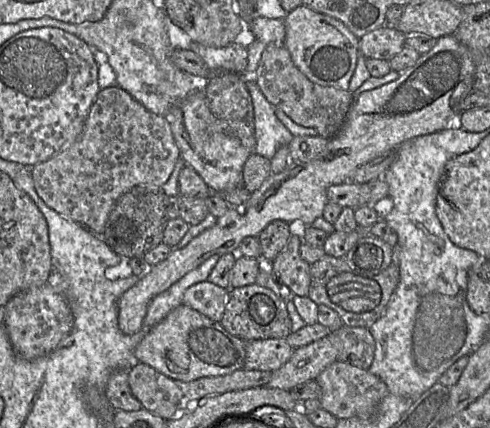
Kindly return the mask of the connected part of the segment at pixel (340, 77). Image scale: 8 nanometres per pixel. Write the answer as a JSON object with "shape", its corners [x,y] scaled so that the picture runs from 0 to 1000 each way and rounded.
{"shape":[[[620,12],[586,28],[580,107],[604,157],[637,192],[657,201],[710,210],[735,126],[733,89],[696,49],[645,28]]]}

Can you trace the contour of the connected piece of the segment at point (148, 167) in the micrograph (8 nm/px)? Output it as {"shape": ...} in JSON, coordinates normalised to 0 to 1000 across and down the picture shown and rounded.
{"shape":[[[243,201],[206,208],[161,320],[102,371],[65,388],[71,442],[96,481],[208,551],[237,470],[280,435],[331,439],[369,369],[343,280],[300,257]]]}

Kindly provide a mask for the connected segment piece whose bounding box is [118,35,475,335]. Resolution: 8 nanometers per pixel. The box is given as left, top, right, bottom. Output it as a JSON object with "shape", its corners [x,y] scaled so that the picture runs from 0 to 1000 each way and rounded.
{"shape":[[[910,82],[890,93],[882,114],[857,129],[851,145],[818,168],[808,187],[745,213],[724,227],[698,299],[667,334],[667,369],[649,369],[616,386],[590,381],[578,400],[565,407],[553,404],[531,439],[512,451],[500,488],[482,493],[478,486],[467,486],[433,530],[396,554],[378,577],[351,584],[337,607],[306,624],[273,668],[249,687],[241,703],[241,762],[247,776],[257,783],[280,778],[290,766],[306,703],[427,600],[482,591],[498,556],[524,554],[539,533],[563,514],[586,521],[614,514],[624,526],[635,526],[659,502],[663,479],[669,472],[667,442],[671,437],[710,425],[733,390],[786,357],[804,353],[816,336],[835,325],[882,313],[927,292],[937,271],[929,262],[929,243],[967,210],[967,175],[967,140],[955,110],[927,82]]]}

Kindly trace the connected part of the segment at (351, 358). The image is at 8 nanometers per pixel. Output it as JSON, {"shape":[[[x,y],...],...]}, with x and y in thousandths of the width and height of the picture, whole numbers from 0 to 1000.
{"shape":[[[700,759],[686,773],[696,797],[696,820],[688,843],[708,846],[749,864],[761,846],[765,794],[749,766]]]}

